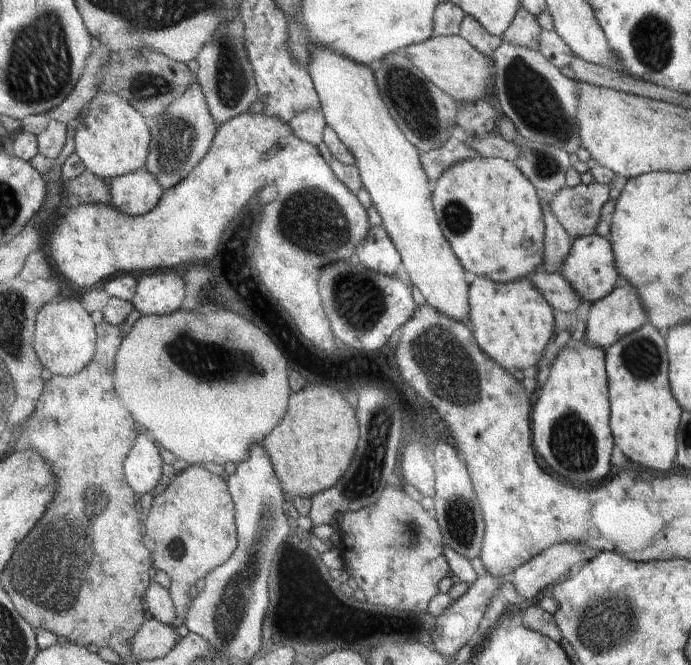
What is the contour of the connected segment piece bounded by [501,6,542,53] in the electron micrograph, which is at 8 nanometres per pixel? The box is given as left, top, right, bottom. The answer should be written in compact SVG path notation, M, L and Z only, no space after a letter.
M521 6L515 22L504 32L501 40L516 48L526 48L526 50L540 53L540 32L542 29L537 18Z

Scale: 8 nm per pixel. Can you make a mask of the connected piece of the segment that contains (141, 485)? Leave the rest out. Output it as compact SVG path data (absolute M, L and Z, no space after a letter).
M147 431L142 432L126 463L128 480L139 496L146 496L158 488L164 464L156 440Z

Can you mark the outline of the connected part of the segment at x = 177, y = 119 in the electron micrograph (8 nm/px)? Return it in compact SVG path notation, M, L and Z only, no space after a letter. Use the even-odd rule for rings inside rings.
M201 82L192 84L182 100L172 104L168 114L160 116L152 126L152 148L147 169L156 174L164 188L170 190L184 182L207 159L219 135L219 124L212 116L211 105L208 104Z

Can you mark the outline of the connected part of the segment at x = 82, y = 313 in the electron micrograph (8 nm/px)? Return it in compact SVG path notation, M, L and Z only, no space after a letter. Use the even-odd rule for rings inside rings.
M61 298L42 307L37 320L35 347L44 363L54 375L76 376L86 370L96 358L99 347L98 324L83 301Z

